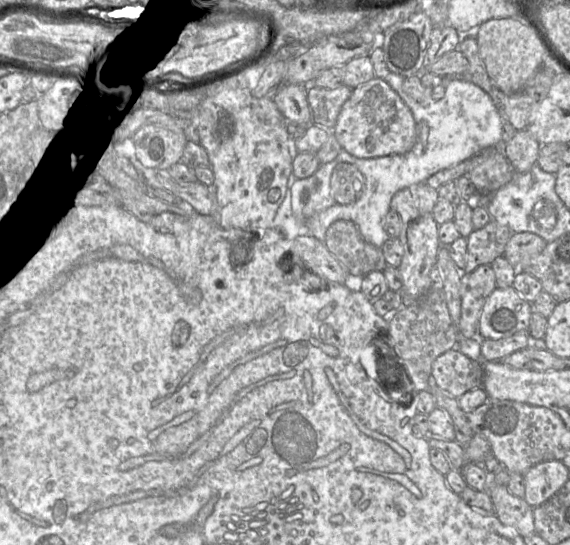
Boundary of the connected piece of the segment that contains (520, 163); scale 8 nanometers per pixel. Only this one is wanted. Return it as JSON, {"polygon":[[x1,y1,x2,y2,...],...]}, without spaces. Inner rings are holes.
{"polygon":[[527,129,519,130,514,137,504,144,504,155,515,172,528,172,537,164,540,143]]}

